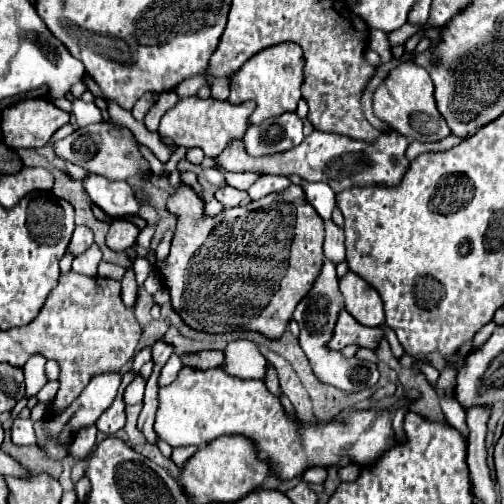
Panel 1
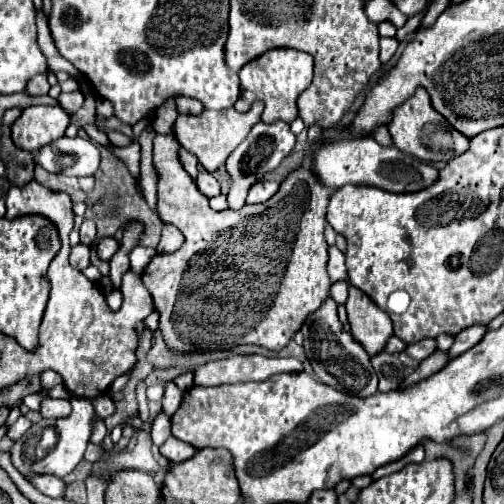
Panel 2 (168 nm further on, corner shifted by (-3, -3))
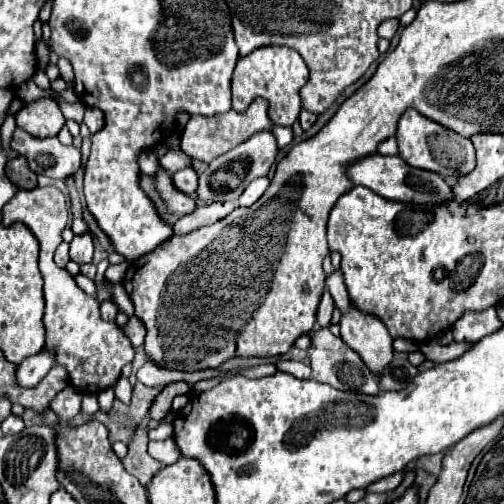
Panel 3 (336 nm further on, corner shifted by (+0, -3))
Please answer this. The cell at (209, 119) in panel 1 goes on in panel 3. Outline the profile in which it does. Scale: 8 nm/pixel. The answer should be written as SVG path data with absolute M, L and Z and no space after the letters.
M254 99L252 105L244 113L228 111L228 113L208 117L192 115L186 123L186 129L184 129L184 135L182 135L182 141L180 141L180 149L192 159L210 163L216 157L228 153L232 147L250 139L254 133L270 131L272 127L274 127L274 123L268 117L268 101L266 99Z

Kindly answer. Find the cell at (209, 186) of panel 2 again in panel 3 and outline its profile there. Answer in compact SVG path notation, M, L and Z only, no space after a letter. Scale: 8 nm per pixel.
M192 167L180 169L180 171L172 173L170 177L172 177L174 187L178 187L178 191L182 191L182 193L186 193L186 195L190 195L190 197L194 195L194 191L196 191L196 187L198 187L198 177L196 177L196 173L194 173Z

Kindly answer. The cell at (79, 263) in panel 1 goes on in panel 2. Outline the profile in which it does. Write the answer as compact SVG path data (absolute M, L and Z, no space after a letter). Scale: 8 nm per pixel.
M79 243L77 247L71 249L71 257L69 257L69 261L71 261L71 265L73 265L75 269L83 271L85 267L91 265L91 247Z

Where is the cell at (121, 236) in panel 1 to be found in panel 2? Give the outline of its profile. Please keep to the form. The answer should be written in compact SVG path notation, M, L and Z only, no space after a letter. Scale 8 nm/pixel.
M105 237L105 239L101 239L99 245L97 245L99 257L105 259L105 261L109 261L117 249L119 249L119 241L117 241L115 237Z

